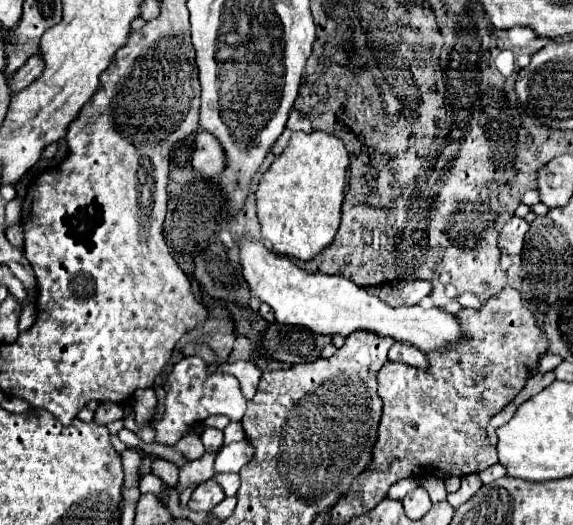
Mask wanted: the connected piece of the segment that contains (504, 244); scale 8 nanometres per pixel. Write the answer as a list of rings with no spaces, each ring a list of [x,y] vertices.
[[[513,217],[503,229],[501,229],[501,235],[499,235],[499,249],[505,253],[505,255],[519,255],[521,249],[523,249],[523,237],[529,229],[529,223],[521,217]]]

